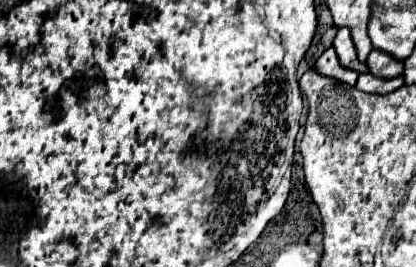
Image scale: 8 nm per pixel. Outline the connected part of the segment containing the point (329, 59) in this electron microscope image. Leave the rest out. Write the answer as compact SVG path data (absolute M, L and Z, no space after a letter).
M330 46L318 60L316 60L316 70L324 76L334 76L336 80L342 80L346 84L356 84L358 72L350 72L350 68L342 68L342 64L338 64L338 54L334 52L334 46Z

